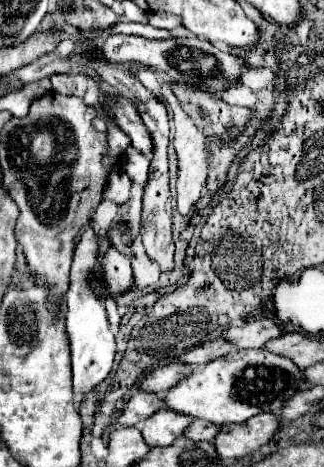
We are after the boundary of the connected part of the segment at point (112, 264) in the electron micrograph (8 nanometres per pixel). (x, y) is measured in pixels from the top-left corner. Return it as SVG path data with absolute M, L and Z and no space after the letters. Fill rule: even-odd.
M109 249L105 255L105 267L103 275L93 281L99 295L115 297L121 291L129 289L133 283L133 269L131 269L131 257L119 253L117 249Z

